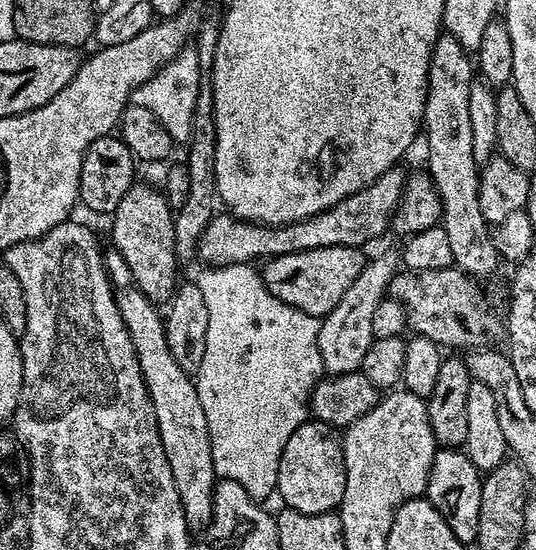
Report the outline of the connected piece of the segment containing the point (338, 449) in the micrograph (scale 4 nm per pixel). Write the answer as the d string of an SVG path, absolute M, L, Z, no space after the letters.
M311 418L293 430L293 438L281 450L281 466L277 474L277 496L286 507L301 514L335 512L345 494L345 458L343 445L326 424Z

